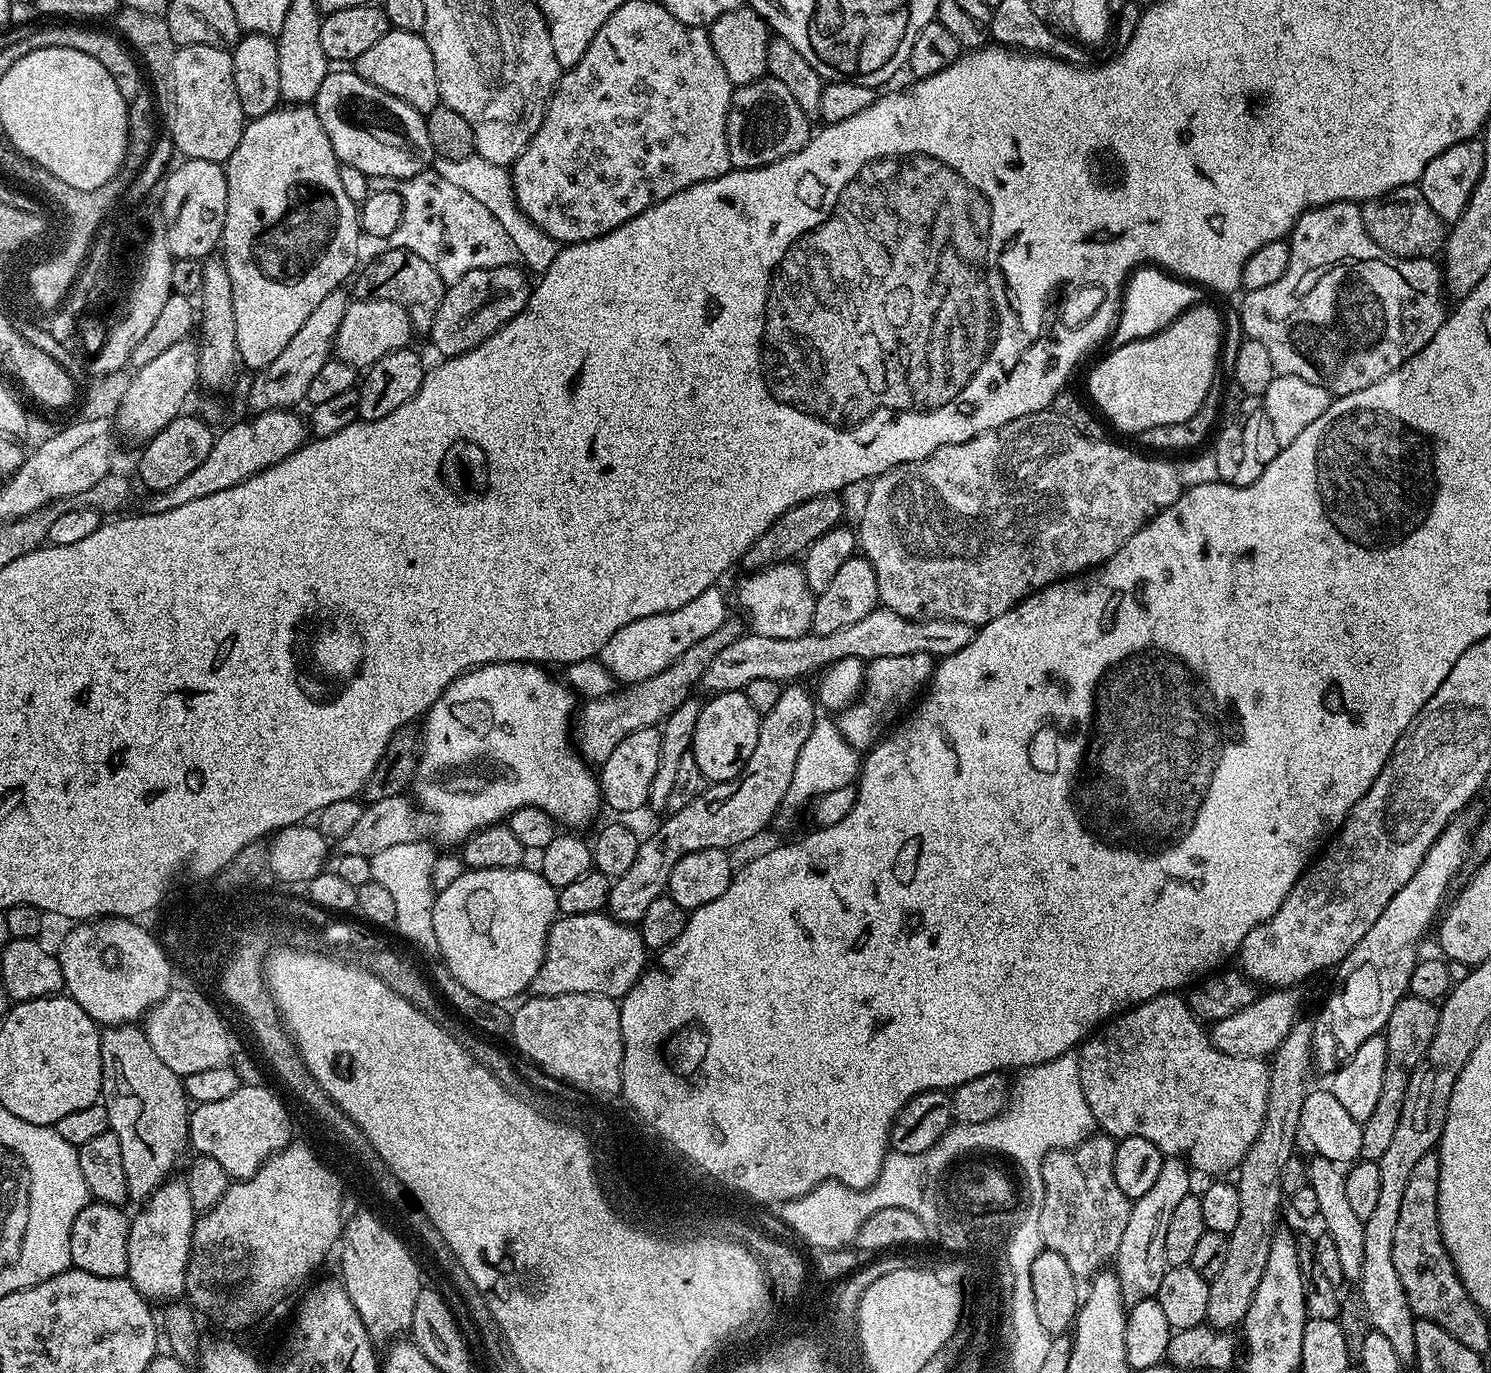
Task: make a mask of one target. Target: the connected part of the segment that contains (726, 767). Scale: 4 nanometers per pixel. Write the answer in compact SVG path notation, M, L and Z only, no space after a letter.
M744 691L718 692L711 697L709 704L705 703L698 714L698 726L694 726L694 738L690 754L698 762L698 770L702 770L705 781L719 782L732 780L744 769L746 762L750 762L750 754L754 754L754 746L758 746L761 713L750 706L750 698L746 698Z

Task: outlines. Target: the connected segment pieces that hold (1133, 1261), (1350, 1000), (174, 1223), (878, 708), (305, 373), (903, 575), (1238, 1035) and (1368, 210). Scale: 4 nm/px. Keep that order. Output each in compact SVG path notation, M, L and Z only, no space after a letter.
M1179 1156L1167 1157L1162 1162L1162 1170L1158 1173L1154 1186L1150 1186L1150 1190L1146 1190L1142 1198L1132 1201L1130 1218L1126 1218L1126 1231L1122 1233L1122 1242L1118 1242L1114 1257L1114 1271L1125 1305L1150 1300L1158 1294L1158 1286L1162 1286L1162 1278L1168 1268L1166 1230L1178 1202L1182 1202L1182 1198L1193 1191L1192 1176L1194 1177L1194 1172L1187 1159Z
M1461 814L1450 821L1446 830L1424 856L1418 870L1414 870L1414 878L1410 878L1410 882L1406 882L1406 886L1402 886L1402 890L1398 890L1398 894L1390 898L1386 910L1382 910L1381 916L1378 917L1378 922L1374 922L1370 930L1366 930L1362 942L1358 942L1358 946L1354 946L1350 954L1346 954L1346 958L1340 961L1334 972L1336 985L1333 986L1332 993L1329 994L1328 1001L1321 1008L1320 1014L1314 1018L1312 1051L1317 1069L1321 1068L1325 1074L1335 1072L1348 1057L1354 1054L1354 1050L1358 1050L1358 1046L1362 1046L1362 1042L1366 1042L1366 1038L1379 1036L1387 1028L1390 1014L1394 1014L1394 1006L1398 1006L1398 1002L1408 992L1410 974L1414 974L1414 966L1421 955L1420 939L1427 934L1428 927L1432 923L1432 927L1437 923L1446 904L1444 895L1447 894L1452 879L1459 874L1460 867L1468 856L1468 848L1470 852L1473 844L1474 823L1472 824L1468 814Z
M169 1179L152 1191L151 1196L143 1201L140 1213L131 1217L128 1226L128 1241L126 1242L126 1262L128 1263L127 1279L143 1295L145 1300L155 1302L172 1302L185 1295L184 1279L188 1269L188 1255L192 1249L192 1231L198 1215L196 1208L190 1202L190 1190L183 1179Z
M928 652L898 654L890 658L867 661L863 692L838 716L840 732L848 745L860 754L867 753L868 749L873 748L905 715L904 707L908 703L911 705L925 691L926 685L932 679L933 671L934 657Z
M337 290L326 294L326 298L322 298L318 307L310 313L310 318L302 322L302 330L290 338L286 350L282 350L282 354L278 354L270 366L259 369L253 375L256 377L248 388L248 404L253 413L273 412L279 408L292 410L297 407L295 404L299 400L303 401L307 397L314 374L318 374L318 370L322 370L324 363L333 355L338 326L342 324L349 303L347 291Z
M1045 410L1042 412L1035 412L1034 414L1026 414L1025 416L1019 416L1014 418L1010 422L1006 422L1001 428L995 428L989 432L983 432L981 436L975 436L970 438L966 442L961 444L947 444L942 446L938 450L934 450L934 454L930 454L926 458L921 460L915 460L909 464L900 464L897 468L892 468L888 472L884 472L881 476L875 477L871 481L870 487L872 489L868 492L868 497L864 500L864 513L860 516L860 528L858 527L858 548L862 553L864 559L870 562L870 566L874 566L874 574L878 578L878 594L880 595L880 604L883 607L894 610L898 614L903 616L909 616L911 620L957 620L958 622L966 622L973 626L983 626L989 624L994 618L998 618L1002 614L1006 614L1016 604L1020 604L1031 596L1034 592L1041 592L1046 586L1056 584L1059 580L1066 580L1069 576L1078 576L1081 572L1087 572L1091 569L1103 566L1114 553L1123 546L1124 543L1132 537L1137 530L1148 521L1152 520L1162 510L1166 510L1173 504L1176 499L1179 498L1182 491L1182 485L1180 483L1180 473L1175 463L1171 464L1171 459L1168 458L1156 458L1160 460L1147 460L1144 456L1139 456L1136 452L1131 452L1128 448L1123 448L1120 444L1111 444L1111 439L1105 438L1103 440L1091 440L1086 438L1082 434L1078 434L1073 428L1068 427L1067 424L1063 424L1061 420L1057 420L1052 415L1051 411Z
M1295 987L1265 991L1268 993L1265 996L1264 993L1257 995L1250 1006L1215 1021L1210 1028L1212 1044L1219 1052L1231 1056L1271 1057L1278 1050L1278 1046L1282 1046L1296 1021L1301 1019L1300 996L1296 991Z
M1419 187L1396 188L1377 200L1367 201L1362 211L1370 238L1374 238L1374 242L1378 242L1378 246L1382 246L1382 250L1390 254L1407 260L1419 260L1435 257L1435 252L1439 253L1445 247L1445 221L1438 214L1434 214L1430 202L1426 202Z

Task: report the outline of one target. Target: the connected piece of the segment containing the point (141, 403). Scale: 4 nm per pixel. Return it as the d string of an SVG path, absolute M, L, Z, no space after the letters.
M191 339L178 342L176 345L170 346L170 350L164 351L158 358L153 358L146 366L135 369L130 377L126 394L123 395L122 402L115 412L114 424L117 429L133 428L140 442L147 442L154 434L158 434L158 430L162 430L162 426L166 426L173 418L185 411L184 403L187 402L192 387L197 387L200 378L196 344Z

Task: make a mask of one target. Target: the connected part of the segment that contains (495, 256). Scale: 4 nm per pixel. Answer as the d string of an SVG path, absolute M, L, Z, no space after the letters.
M431 168L397 181L395 190L403 200L402 221L387 239L394 249L408 249L437 270L445 285L453 284L470 270L516 264L520 255L507 231L479 201L459 190Z

